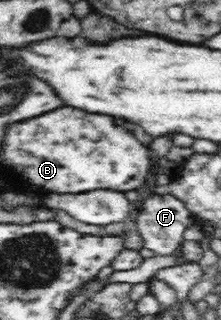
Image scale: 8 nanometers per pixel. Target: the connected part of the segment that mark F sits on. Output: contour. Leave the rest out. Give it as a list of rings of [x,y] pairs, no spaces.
[[[168,193],[162,195],[154,194],[152,198],[146,198],[144,210],[135,218],[134,223],[141,238],[142,247],[146,248],[146,250],[152,250],[155,256],[178,256],[182,243],[185,241],[183,232],[186,228],[194,224],[194,220],[190,211],[184,206],[184,203],[174,195]]]

